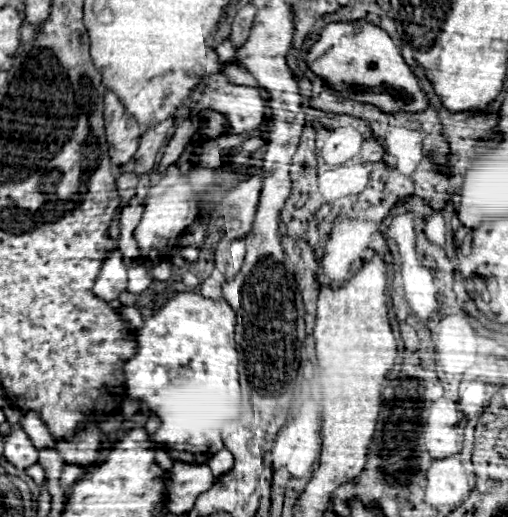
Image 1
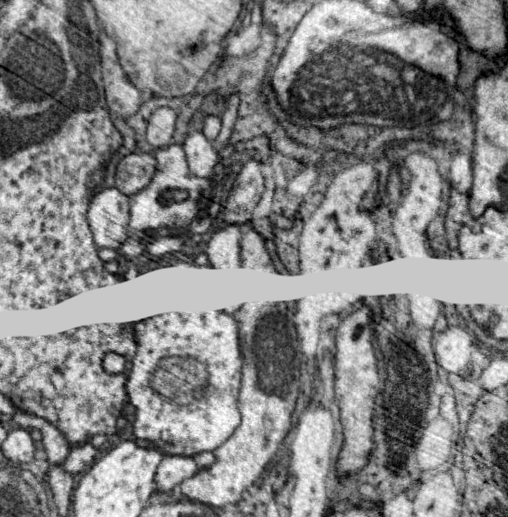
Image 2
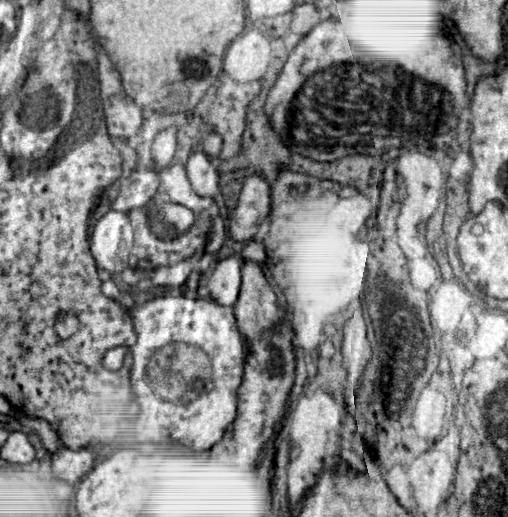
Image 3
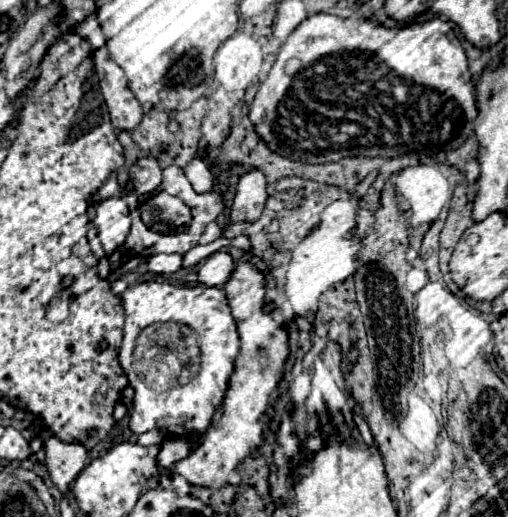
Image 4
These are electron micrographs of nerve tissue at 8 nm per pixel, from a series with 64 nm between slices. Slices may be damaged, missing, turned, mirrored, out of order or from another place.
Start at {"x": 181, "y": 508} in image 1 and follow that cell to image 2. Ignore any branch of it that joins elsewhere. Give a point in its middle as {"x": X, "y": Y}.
{"x": 175, "y": 468}

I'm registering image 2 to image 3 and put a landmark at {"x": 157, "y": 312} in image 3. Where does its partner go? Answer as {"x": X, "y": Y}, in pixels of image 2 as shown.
{"x": 158, "y": 322}

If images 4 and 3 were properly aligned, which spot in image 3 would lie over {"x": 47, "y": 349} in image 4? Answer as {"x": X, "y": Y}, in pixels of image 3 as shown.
{"x": 57, "y": 362}

